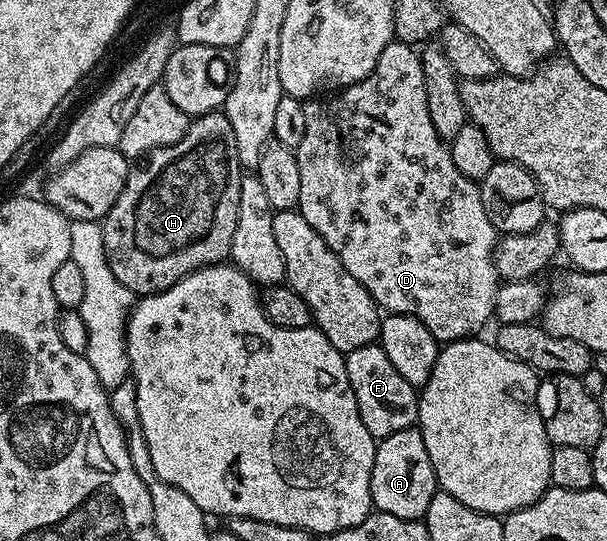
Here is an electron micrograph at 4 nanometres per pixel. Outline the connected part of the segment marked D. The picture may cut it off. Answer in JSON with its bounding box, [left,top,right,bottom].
[296,42,500,344]

